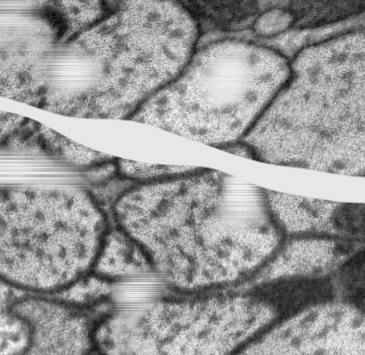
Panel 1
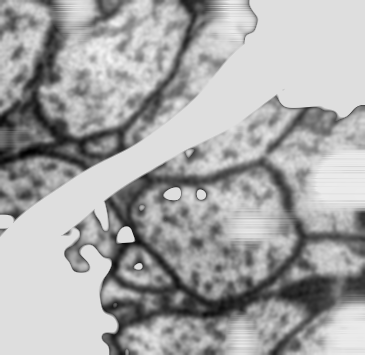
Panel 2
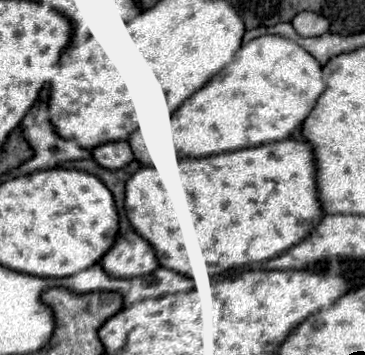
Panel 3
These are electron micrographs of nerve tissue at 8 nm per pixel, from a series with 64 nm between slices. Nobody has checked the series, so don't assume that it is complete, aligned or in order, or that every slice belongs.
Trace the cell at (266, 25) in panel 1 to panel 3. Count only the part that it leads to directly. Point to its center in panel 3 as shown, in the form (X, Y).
(308, 24)

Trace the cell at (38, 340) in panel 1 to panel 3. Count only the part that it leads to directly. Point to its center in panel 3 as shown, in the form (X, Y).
(76, 343)

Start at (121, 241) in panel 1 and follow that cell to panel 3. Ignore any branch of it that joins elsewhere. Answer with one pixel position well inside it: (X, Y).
(130, 257)

